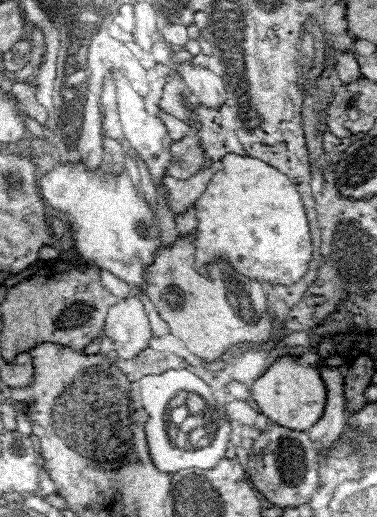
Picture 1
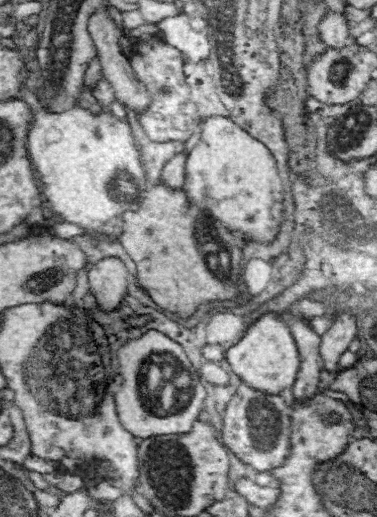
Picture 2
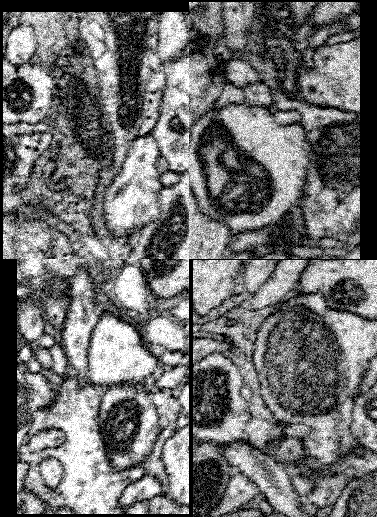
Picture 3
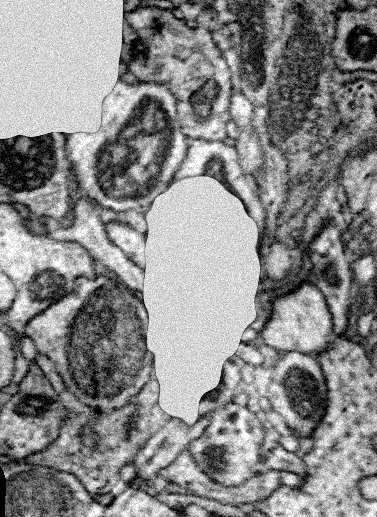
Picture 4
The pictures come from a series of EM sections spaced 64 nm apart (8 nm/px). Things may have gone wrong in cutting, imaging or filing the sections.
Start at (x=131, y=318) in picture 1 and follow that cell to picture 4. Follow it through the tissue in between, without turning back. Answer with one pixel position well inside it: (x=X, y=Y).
(x=137, y=250)

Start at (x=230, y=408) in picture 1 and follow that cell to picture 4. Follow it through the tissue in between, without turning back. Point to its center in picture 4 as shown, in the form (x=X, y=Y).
(x=244, y=351)

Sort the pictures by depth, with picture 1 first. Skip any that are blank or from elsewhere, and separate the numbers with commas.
1, 2, 3, 4

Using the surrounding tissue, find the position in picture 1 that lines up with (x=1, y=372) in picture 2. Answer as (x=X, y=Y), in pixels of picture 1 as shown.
(x=25, y=413)

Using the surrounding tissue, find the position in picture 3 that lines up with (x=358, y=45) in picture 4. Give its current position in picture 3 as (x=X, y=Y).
(x=21, y=92)

